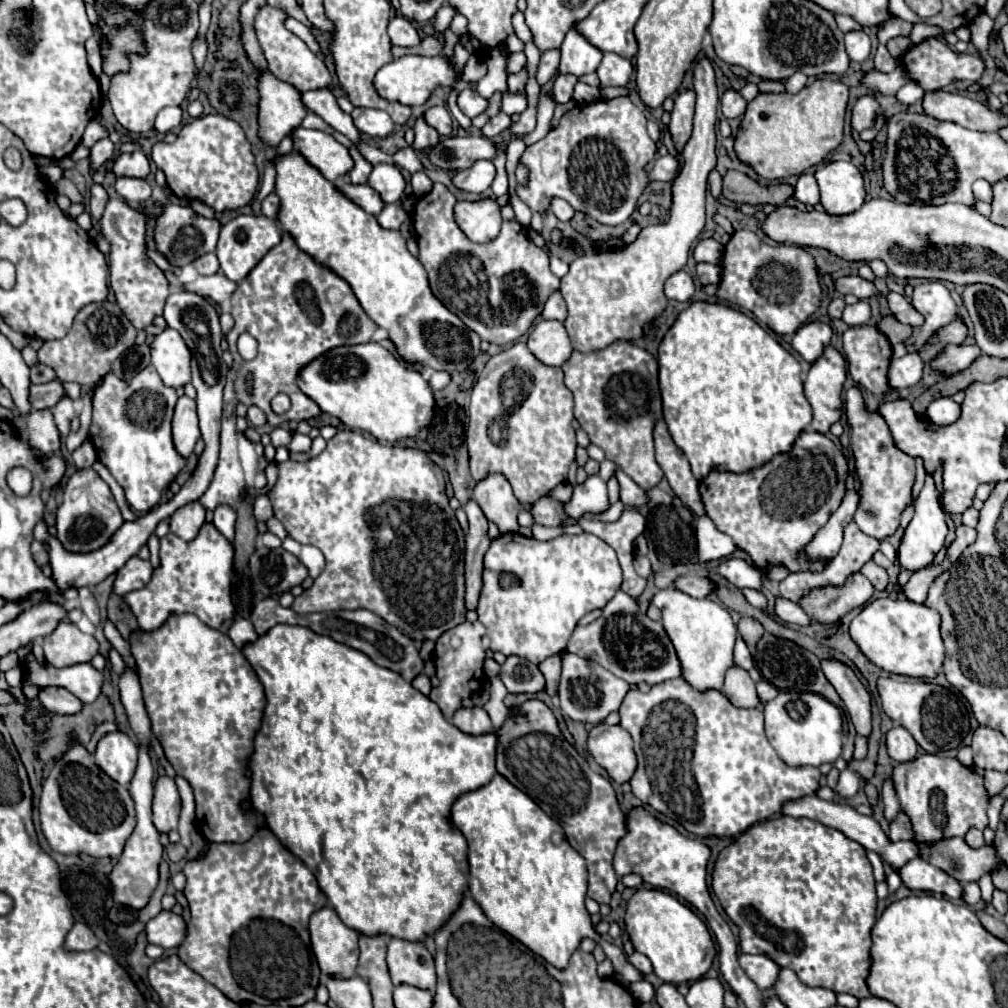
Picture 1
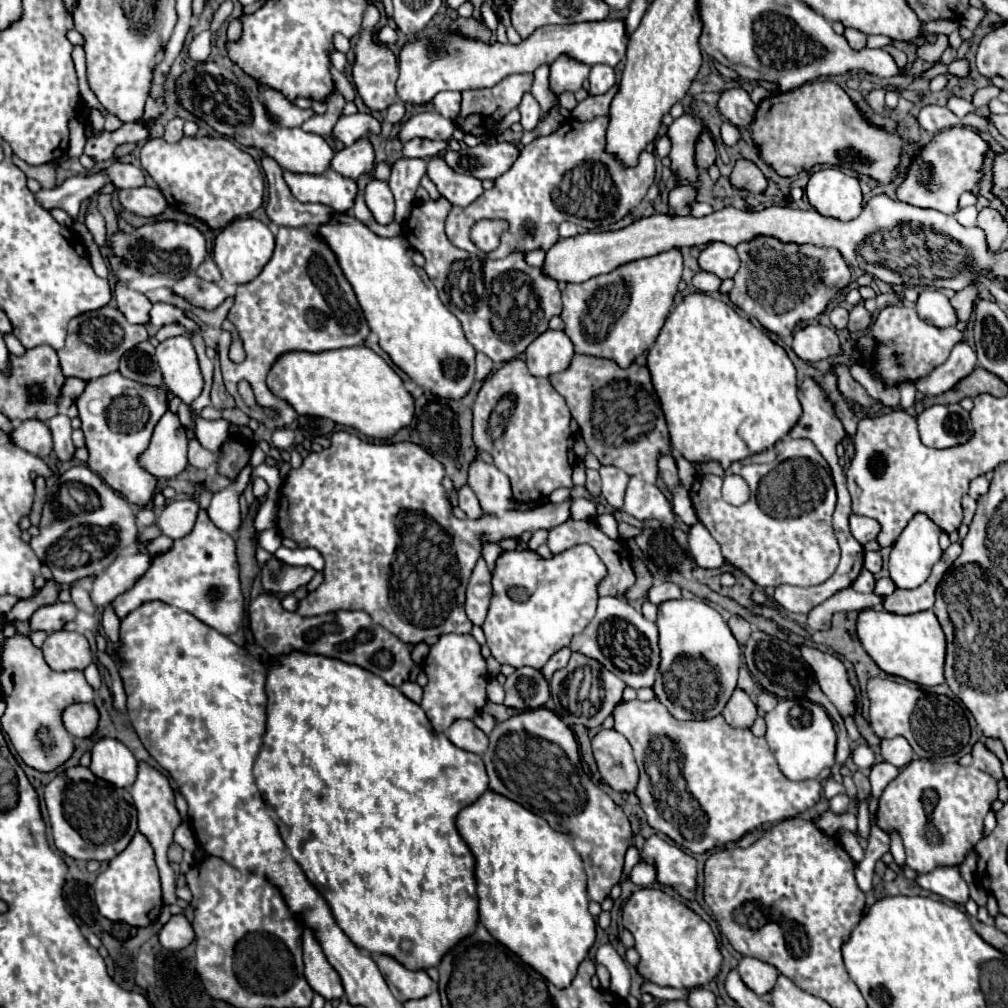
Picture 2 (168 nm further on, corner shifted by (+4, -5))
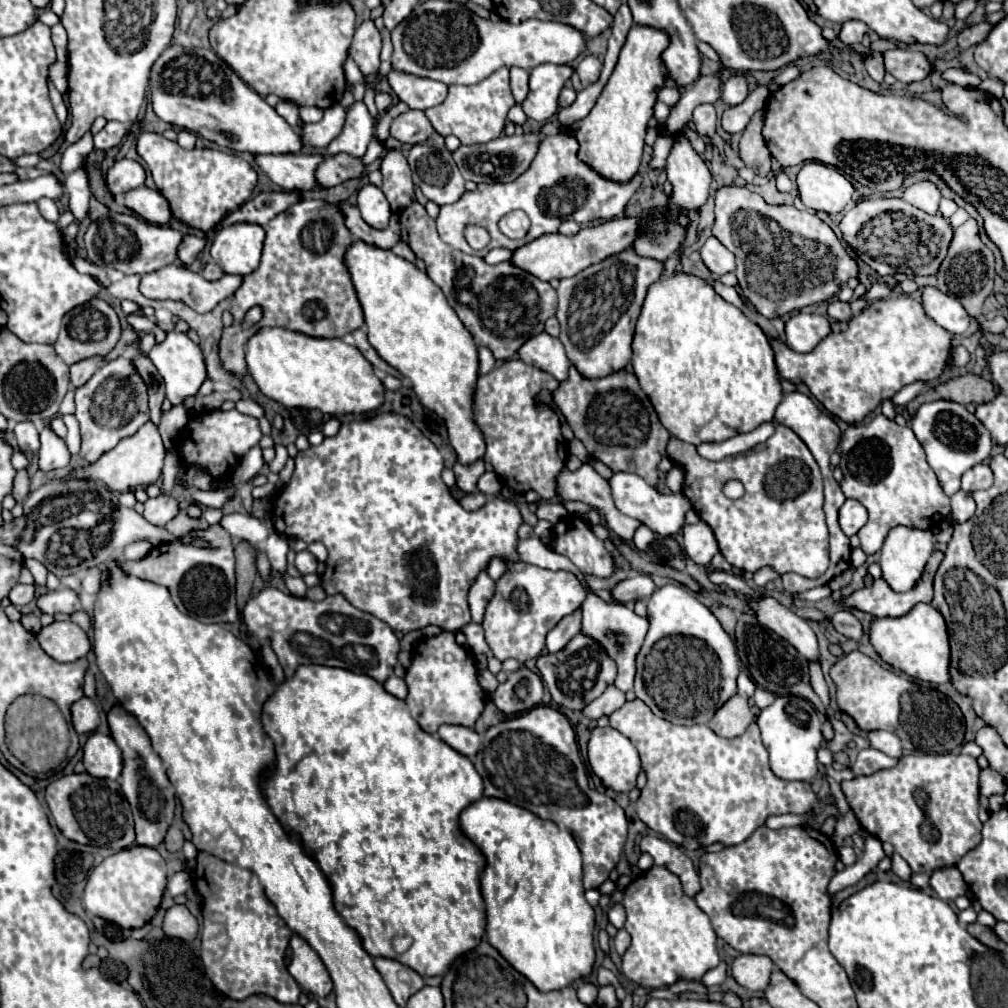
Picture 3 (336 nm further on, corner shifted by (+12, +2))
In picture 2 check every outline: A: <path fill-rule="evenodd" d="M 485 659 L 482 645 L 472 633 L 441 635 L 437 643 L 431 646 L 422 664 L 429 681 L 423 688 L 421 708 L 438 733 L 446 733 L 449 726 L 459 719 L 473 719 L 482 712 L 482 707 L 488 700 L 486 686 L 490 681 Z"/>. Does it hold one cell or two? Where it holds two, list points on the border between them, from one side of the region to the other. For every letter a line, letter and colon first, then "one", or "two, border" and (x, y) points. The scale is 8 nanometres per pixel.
A: one

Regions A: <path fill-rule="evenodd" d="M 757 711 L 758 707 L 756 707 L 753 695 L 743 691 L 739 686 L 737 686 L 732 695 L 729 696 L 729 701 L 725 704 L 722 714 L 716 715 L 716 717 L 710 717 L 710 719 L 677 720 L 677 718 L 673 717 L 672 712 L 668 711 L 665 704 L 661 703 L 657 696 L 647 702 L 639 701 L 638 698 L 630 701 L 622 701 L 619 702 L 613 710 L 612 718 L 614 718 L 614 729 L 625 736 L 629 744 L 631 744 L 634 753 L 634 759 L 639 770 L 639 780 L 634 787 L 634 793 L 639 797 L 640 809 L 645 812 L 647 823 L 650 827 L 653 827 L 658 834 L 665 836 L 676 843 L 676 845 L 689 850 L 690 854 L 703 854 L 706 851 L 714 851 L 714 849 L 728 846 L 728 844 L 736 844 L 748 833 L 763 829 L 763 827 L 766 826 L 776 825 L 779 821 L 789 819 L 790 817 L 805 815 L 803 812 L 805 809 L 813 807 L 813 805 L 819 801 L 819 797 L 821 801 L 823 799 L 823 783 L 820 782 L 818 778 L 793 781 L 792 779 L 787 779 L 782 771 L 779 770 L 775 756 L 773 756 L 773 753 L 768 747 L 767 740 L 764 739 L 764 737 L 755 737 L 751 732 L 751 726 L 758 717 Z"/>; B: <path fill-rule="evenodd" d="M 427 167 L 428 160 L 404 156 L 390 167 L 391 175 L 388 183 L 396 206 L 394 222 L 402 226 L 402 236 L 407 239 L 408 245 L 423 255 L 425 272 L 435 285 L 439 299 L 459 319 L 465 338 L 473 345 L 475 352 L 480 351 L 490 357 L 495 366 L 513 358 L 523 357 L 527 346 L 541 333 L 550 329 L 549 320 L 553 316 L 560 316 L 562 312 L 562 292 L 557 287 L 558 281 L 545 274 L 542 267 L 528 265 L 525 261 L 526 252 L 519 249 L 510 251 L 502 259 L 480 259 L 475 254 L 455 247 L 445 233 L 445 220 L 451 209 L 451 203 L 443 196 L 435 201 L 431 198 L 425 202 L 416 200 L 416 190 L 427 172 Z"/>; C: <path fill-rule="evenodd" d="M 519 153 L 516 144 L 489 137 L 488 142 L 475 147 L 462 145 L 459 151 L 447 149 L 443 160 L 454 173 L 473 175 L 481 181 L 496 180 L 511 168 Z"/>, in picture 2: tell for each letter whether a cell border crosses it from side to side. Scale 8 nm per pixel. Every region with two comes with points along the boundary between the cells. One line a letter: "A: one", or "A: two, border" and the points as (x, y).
A: two, border (722, 713), (723, 718), (733, 726), (750, 728)
B: two, border (417, 201), (409, 211), (406, 221), (401, 225)
C: one

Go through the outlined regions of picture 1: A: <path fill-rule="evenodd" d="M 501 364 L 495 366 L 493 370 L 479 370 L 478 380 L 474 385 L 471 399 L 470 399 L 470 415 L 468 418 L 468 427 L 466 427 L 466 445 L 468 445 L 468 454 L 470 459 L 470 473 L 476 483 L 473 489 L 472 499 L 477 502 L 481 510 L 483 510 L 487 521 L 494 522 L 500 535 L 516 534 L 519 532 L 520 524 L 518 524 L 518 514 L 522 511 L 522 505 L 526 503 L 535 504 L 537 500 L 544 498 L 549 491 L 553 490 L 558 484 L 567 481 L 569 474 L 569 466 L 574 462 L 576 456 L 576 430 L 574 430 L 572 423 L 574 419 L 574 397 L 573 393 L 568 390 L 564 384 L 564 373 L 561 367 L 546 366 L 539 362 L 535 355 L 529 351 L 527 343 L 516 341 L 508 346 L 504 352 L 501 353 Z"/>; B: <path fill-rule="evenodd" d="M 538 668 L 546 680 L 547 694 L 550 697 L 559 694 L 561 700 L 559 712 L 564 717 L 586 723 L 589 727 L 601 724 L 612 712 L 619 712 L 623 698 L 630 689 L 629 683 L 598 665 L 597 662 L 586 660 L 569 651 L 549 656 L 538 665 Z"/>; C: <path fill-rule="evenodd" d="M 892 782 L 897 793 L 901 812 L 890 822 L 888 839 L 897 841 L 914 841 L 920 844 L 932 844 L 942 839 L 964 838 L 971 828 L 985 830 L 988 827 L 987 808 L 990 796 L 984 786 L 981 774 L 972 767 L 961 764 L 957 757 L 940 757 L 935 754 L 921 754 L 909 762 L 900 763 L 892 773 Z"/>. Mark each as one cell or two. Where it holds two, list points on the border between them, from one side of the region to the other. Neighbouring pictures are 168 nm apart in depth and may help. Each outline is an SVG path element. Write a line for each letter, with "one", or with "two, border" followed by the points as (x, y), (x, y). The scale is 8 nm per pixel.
A: two, border (476, 483), (489, 473), (500, 472), (506, 477), (516, 500), (521, 505)
B: two, border (566, 651), (561, 656), (558, 693)
C: two, border (901, 811), (910, 821), (914, 840)

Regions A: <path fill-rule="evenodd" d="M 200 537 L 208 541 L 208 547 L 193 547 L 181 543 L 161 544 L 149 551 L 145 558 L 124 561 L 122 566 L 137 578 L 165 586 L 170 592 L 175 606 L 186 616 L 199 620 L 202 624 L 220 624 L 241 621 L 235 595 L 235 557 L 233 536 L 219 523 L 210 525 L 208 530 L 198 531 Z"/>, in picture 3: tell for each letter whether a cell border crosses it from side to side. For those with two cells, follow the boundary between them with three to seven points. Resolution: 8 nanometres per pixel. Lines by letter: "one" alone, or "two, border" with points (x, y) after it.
A: one

